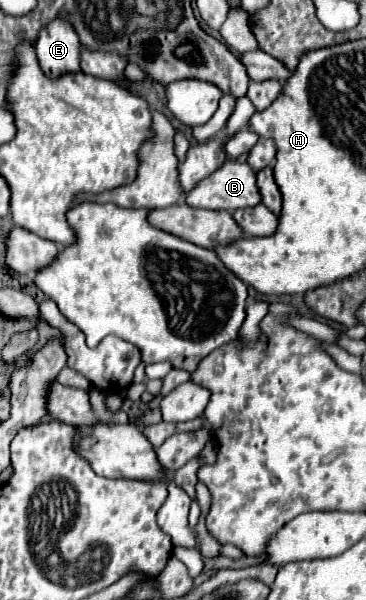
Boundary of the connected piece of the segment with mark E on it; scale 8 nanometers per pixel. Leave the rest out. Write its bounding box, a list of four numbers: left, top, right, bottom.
[36,18,80,78]

